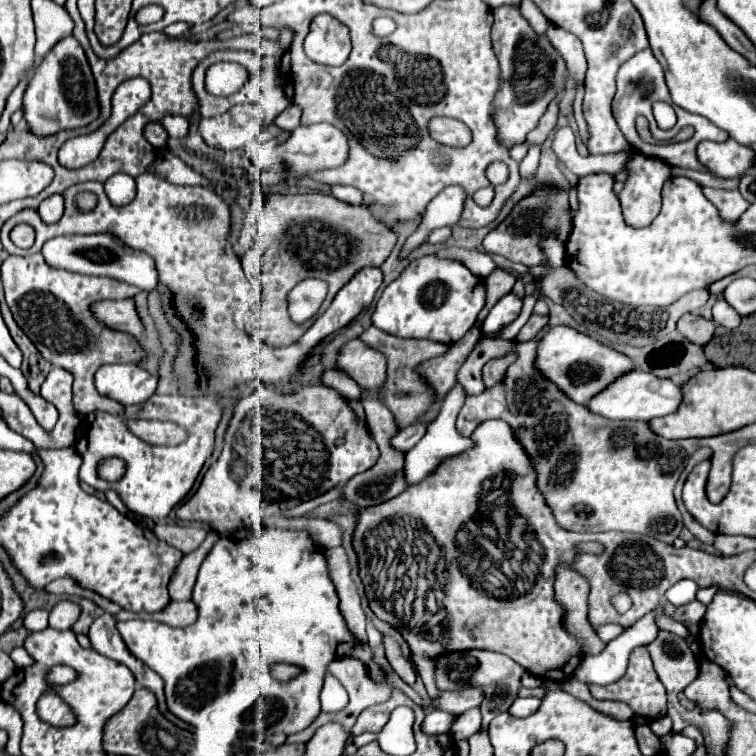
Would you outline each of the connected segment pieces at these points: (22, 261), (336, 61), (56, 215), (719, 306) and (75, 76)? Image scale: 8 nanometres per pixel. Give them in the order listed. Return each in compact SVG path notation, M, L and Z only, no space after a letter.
M41 254L31 256L9 256L1 264L1 282L5 300L15 322L31 338L41 356L55 366L69 370L75 376L73 382L73 406L81 414L91 410L105 410L117 414L123 406L115 400L101 396L93 386L93 374L99 366L111 362L137 362L143 358L143 350L133 336L109 332L89 312L89 304L103 298L131 298L139 290L135 286L117 282L113 278L83 276L67 270L47 266Z
M319 14L310 24L310 31L305 40L305 52L315 62L341 66L351 52L347 28L339 24L339 20L333 20L333 16Z
M53 194L53 196L45 198L45 200L39 204L39 214L41 214L41 218L43 218L45 222L53 224L53 222L57 222L57 220L63 216L63 208L65 208L63 196L61 196L61 194Z
M717 300L713 306L713 322L719 326L725 326L729 330L737 328L741 322L741 316L725 302L725 300Z
M65 36L41 60L23 98L25 120L39 136L59 132L63 128L81 128L99 116L95 80L81 44L73 36Z

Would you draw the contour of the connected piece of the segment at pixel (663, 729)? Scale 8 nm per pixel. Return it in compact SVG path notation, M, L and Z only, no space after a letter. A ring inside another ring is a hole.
M663 716L663 718L659 718L659 720L653 720L649 726L651 726L651 730L653 730L659 738L665 736L665 734L671 734L671 732L673 732L671 718L669 718L669 716Z

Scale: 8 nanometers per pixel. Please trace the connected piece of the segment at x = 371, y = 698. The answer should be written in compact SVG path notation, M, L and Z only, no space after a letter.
M335 660L327 670L345 686L349 704L345 710L365 710L375 704L383 704L391 698L391 688L383 682L375 682L363 662L359 660Z

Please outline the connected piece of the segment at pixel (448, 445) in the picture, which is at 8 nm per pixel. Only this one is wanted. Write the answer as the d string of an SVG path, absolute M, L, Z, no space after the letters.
M455 384L453 390L445 396L443 404L441 404L441 412L439 416L429 424L427 428L427 434L421 438L419 444L415 444L415 448L411 448L407 454L405 454L405 476L407 476L407 484L415 484L419 480L423 480L439 462L443 462L445 458L449 458L451 454L459 454L467 448L474 446L474 442L471 437L462 437L457 434L455 430L455 416L459 414L463 402L465 402L465 388L461 384Z

